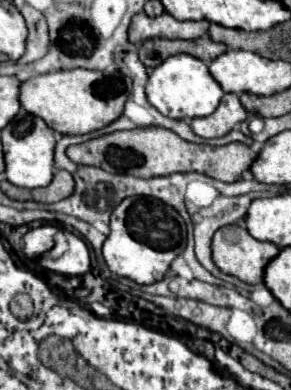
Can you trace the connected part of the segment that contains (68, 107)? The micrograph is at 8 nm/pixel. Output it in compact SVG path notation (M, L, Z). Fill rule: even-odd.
M76 68L76 70L60 70L54 74L40 74L40 76L34 76L26 82L22 82L20 84L20 106L28 114L40 116L58 134L88 134L88 132L100 130L104 126L108 126L110 122L114 122L122 114L124 104L130 98L130 94L132 94L132 80L122 76L120 72L108 76L104 72Z

